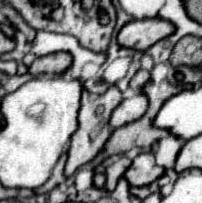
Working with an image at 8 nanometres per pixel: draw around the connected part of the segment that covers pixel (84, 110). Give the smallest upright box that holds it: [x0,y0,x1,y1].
[65,85,123,175]

